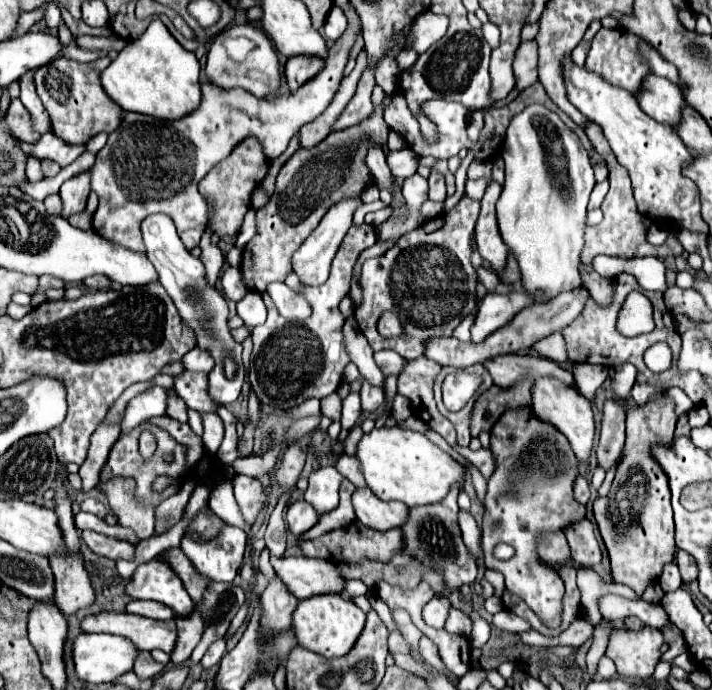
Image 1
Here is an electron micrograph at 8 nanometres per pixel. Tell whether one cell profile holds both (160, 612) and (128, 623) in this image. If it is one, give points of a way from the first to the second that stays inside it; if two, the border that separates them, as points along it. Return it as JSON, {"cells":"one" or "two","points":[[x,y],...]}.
{"cells":"two","points":[[124,611],[133,614],[138,614],[139,616],[146,616],[147,618],[152,618],[153,620],[169,621],[174,619]]}

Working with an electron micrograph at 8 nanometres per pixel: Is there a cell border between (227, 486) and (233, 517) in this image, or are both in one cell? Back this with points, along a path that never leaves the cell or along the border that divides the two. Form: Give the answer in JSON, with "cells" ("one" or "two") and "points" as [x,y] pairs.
{"cells":"one","points":[[226,502]]}

